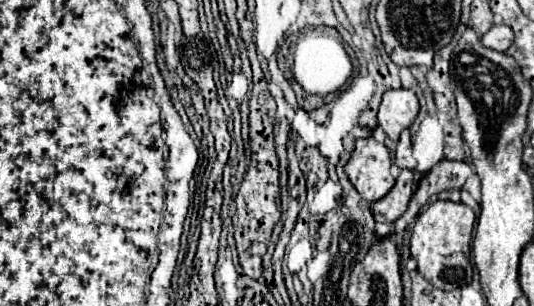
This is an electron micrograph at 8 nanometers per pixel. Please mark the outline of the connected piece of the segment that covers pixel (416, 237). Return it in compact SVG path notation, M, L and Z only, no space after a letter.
M451 200L433 202L419 214L411 234L411 256L417 260L417 270L439 290L455 290L471 284L471 230L475 214L469 206Z

